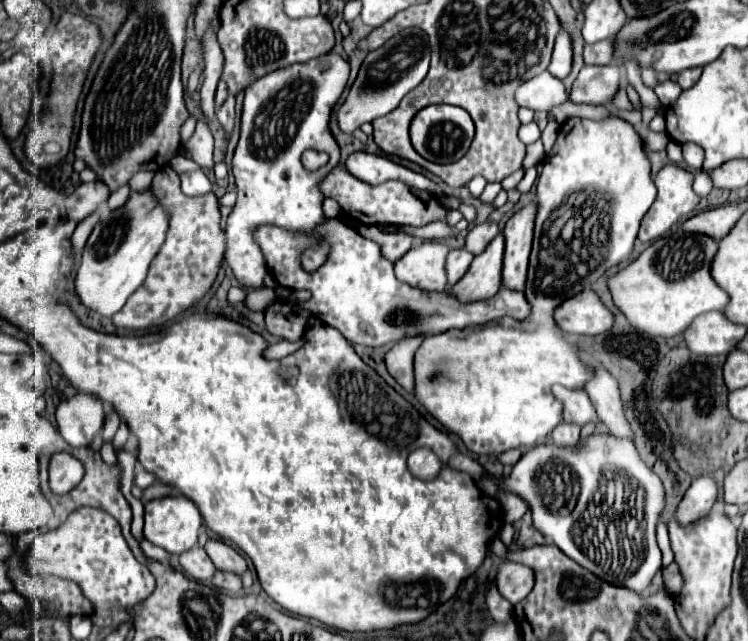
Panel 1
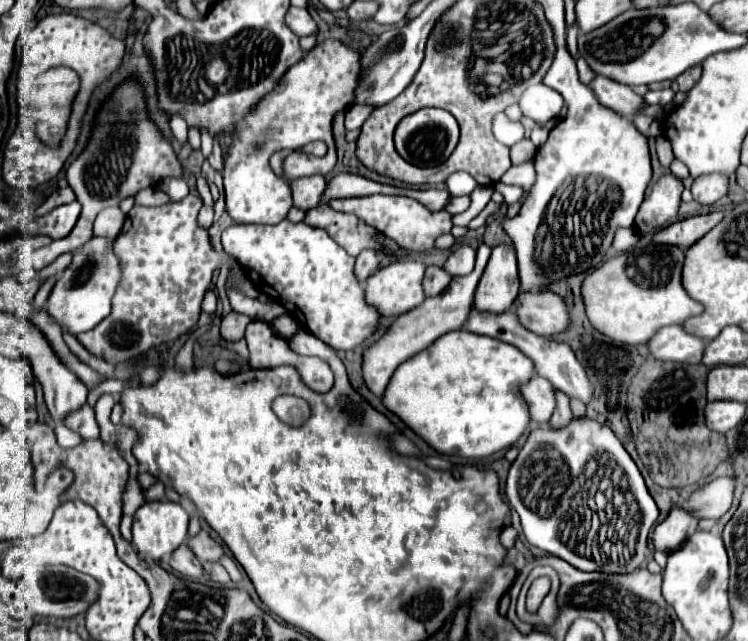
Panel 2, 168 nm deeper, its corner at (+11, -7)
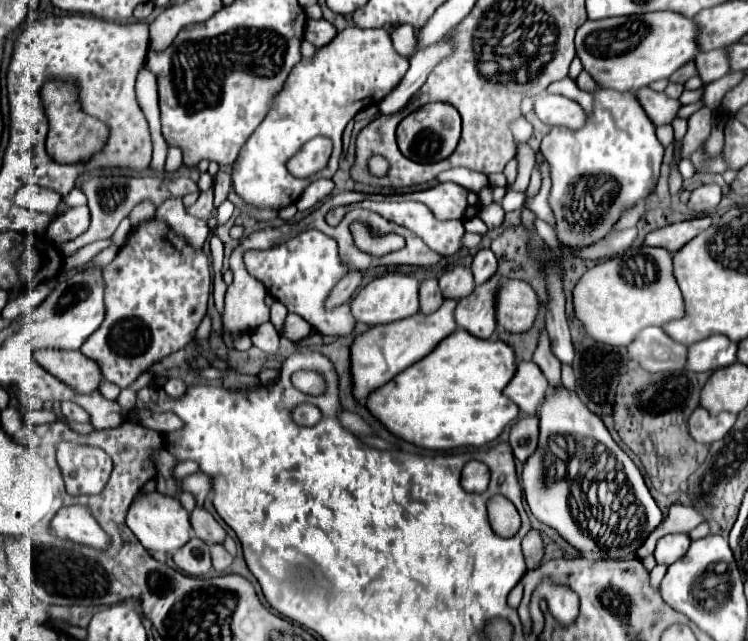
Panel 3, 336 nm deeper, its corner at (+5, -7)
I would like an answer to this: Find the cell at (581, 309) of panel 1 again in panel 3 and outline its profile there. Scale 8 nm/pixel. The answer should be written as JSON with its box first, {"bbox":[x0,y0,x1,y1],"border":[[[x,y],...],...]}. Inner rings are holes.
{"bbox":[495,279,539,333],"border":[[[507,279],[495,295],[495,319],[507,333],[527,331],[537,317],[539,301],[535,291],[525,281]]]}

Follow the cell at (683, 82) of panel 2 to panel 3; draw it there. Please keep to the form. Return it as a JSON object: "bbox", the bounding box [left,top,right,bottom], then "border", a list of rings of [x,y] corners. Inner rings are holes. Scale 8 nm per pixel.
{"bbox":[695,49,729,83],"border":[[[725,49],[703,51],[703,53],[699,53],[699,57],[695,57],[699,77],[703,79],[703,83],[711,83],[715,79],[721,79],[725,73],[729,73],[729,59],[727,57],[729,55]]]}

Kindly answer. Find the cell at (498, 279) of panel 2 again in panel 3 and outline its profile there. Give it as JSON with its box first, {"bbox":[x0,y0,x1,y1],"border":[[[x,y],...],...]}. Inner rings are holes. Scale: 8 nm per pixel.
{"bbox":[455,275,501,339],"border":[[[501,275],[477,287],[471,297],[465,297],[455,307],[455,323],[479,339],[489,339],[497,329],[495,323],[495,293],[501,283]]]}

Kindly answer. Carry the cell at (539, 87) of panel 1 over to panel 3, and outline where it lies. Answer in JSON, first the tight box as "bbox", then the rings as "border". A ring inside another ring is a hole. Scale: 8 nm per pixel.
{"bbox":[535,93,587,129],"border":[[[543,93],[535,99],[535,113],[543,123],[547,123],[551,127],[581,129],[587,119],[587,115],[579,103],[575,103],[567,97],[549,95],[549,93]]]}

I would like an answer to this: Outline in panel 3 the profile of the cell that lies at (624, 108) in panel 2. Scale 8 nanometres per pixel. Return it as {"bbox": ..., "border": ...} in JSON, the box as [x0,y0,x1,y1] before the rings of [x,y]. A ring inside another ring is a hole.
{"bbox":[635,87,681,125],"border":[[[649,87],[639,89],[635,95],[637,95],[637,99],[641,101],[641,105],[647,111],[649,119],[655,125],[671,123],[677,117],[677,111],[681,109],[679,99],[671,99],[665,93],[657,93],[657,91],[649,89]]]}

